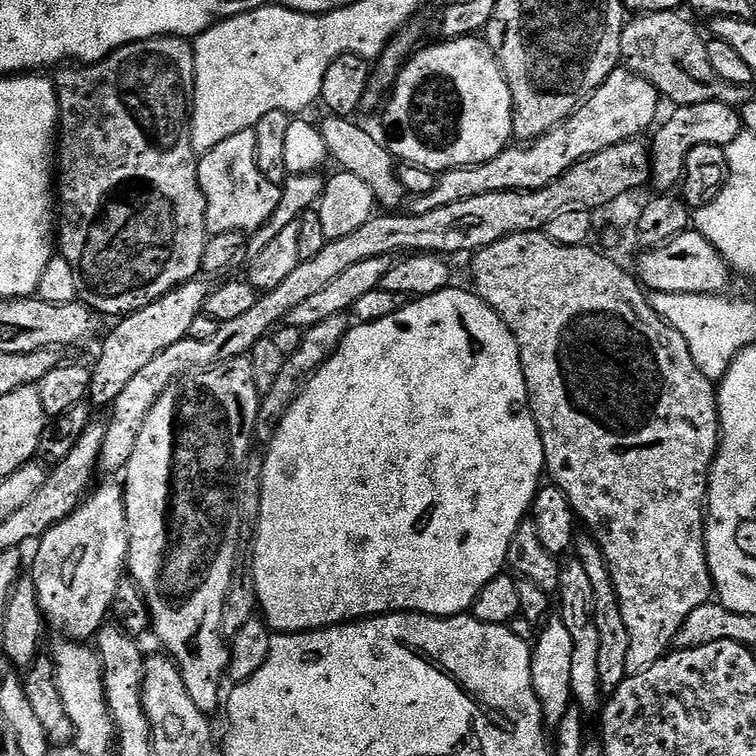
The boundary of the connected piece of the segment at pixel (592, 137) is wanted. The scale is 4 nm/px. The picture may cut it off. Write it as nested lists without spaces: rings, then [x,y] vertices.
[[[626,67],[616,68],[594,90],[592,97],[587,100],[582,107],[575,112],[566,122],[562,122],[554,130],[542,134],[536,140],[525,143],[523,146],[509,146],[501,150],[497,156],[490,158],[481,164],[472,164],[468,168],[452,168],[449,172],[443,173],[437,179],[434,190],[430,190],[421,196],[412,196],[410,200],[410,211],[414,214],[427,214],[429,210],[438,210],[438,206],[450,206],[453,202],[466,202],[466,198],[478,198],[478,194],[494,194],[495,192],[533,192],[550,182],[554,182],[566,170],[570,170],[578,162],[614,146],[618,142],[626,142],[643,137],[644,131],[657,123],[656,115],[660,112],[662,97],[660,92],[651,84],[646,82],[638,74],[634,74]]]

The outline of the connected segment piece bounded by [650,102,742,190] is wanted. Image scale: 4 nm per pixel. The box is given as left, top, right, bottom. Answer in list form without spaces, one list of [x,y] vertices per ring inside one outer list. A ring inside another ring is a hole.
[[[702,102],[701,104],[686,104],[675,109],[676,112],[664,125],[659,125],[660,133],[650,140],[652,153],[652,178],[651,183],[657,184],[657,189],[672,190],[684,178],[686,154],[694,150],[694,146],[718,144],[727,146],[738,138],[742,131],[740,113],[737,109],[726,106],[722,102]]]

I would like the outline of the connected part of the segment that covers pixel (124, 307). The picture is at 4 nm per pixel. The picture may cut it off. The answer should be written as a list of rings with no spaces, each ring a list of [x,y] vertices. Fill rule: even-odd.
[[[156,36],[152,40],[139,40],[133,44],[122,46],[109,54],[106,59],[99,60],[96,64],[68,66],[60,71],[57,71],[55,73],[57,76],[54,76],[56,97],[60,107],[60,123],[58,125],[58,252],[59,255],[66,258],[66,262],[70,262],[70,266],[74,266],[74,278],[78,282],[78,290],[76,291],[77,301],[88,308],[92,308],[95,312],[99,312],[101,317],[108,318],[108,316],[112,316],[111,318],[123,318],[130,312],[137,312],[140,308],[150,306],[150,302],[162,298],[170,290],[182,286],[188,280],[195,280],[201,275],[202,250],[206,250],[206,242],[210,233],[208,231],[208,223],[206,222],[206,198],[200,189],[198,154],[192,145],[192,99],[196,93],[196,53],[193,45],[185,37]]]

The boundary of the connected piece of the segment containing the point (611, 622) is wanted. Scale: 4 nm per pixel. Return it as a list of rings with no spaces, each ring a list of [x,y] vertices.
[[[577,531],[574,556],[582,562],[590,583],[594,585],[594,610],[598,618],[598,682],[601,693],[611,694],[618,690],[620,683],[628,676],[626,654],[630,650],[630,630],[626,630],[626,622],[622,618],[618,594],[614,590],[608,563],[591,532]]]

